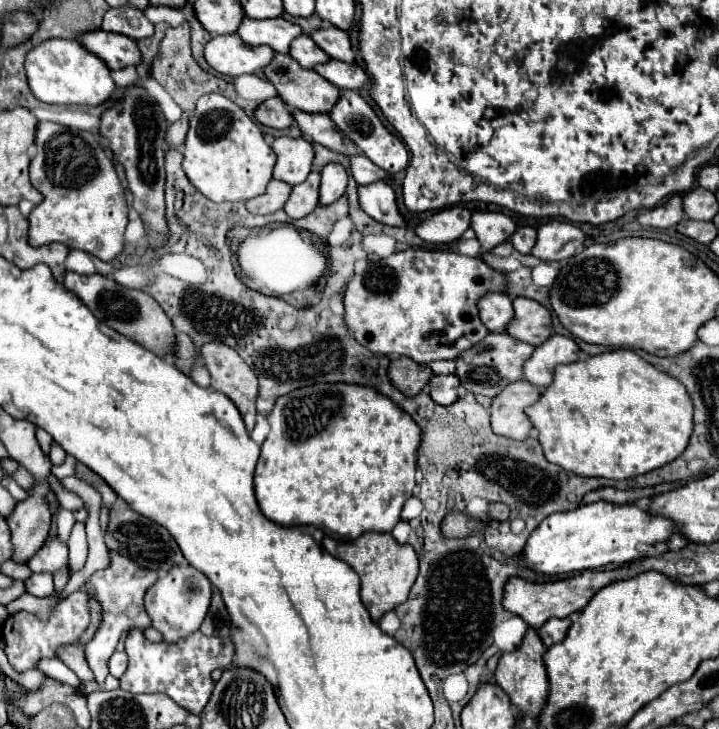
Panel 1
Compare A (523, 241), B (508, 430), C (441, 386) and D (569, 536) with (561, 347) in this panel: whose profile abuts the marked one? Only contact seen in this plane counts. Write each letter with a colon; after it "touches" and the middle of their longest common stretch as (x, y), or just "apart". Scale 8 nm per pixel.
A: apart
B: touches (531, 383)
C: apart
D: apart

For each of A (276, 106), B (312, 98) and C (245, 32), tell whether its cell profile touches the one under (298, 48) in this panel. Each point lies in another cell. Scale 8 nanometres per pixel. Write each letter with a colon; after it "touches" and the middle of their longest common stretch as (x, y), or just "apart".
A: apart
B: touches (299, 63)
C: touches (291, 42)

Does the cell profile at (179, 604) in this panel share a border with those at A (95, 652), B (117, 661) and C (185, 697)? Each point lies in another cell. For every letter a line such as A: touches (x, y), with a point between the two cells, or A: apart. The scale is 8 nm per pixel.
A: touches (144, 604)
B: apart
C: touches (181, 638)

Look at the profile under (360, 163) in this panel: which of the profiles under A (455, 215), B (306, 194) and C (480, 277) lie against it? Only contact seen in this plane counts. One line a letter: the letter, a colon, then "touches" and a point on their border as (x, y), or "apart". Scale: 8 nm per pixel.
A: apart
B: apart
C: apart

